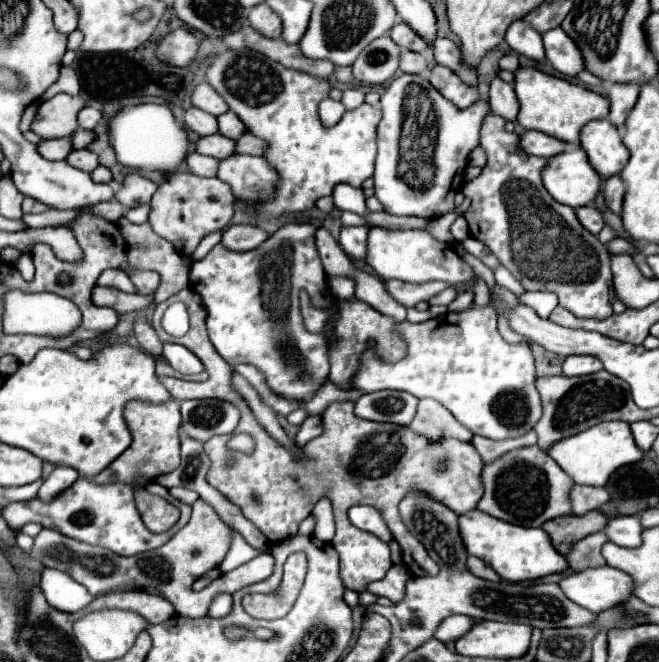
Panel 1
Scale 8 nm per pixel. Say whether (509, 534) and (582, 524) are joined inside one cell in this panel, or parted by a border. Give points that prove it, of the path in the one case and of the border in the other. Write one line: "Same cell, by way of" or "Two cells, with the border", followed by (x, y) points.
Two cells, with the border (542, 528), (551, 538), (553, 547), (561, 555), (566, 556)

